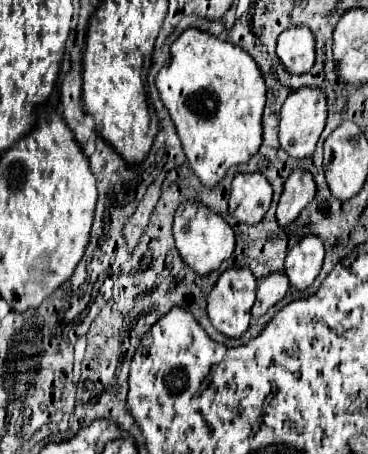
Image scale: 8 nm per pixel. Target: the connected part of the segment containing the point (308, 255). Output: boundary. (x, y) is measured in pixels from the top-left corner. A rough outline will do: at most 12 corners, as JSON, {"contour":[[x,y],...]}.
{"contour":[[303,236],[285,258],[297,290],[313,284],[325,258],[319,236]]}

